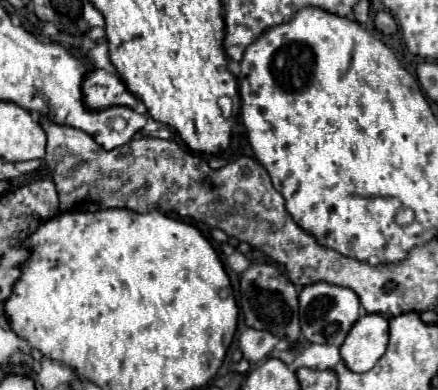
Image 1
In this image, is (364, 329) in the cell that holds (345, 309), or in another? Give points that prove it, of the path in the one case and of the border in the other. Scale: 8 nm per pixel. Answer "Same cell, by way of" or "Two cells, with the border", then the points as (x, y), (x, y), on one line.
Two cells, with the border (339, 346), (342, 346), (350, 329), (352, 329), (359, 316), (363, 313)

